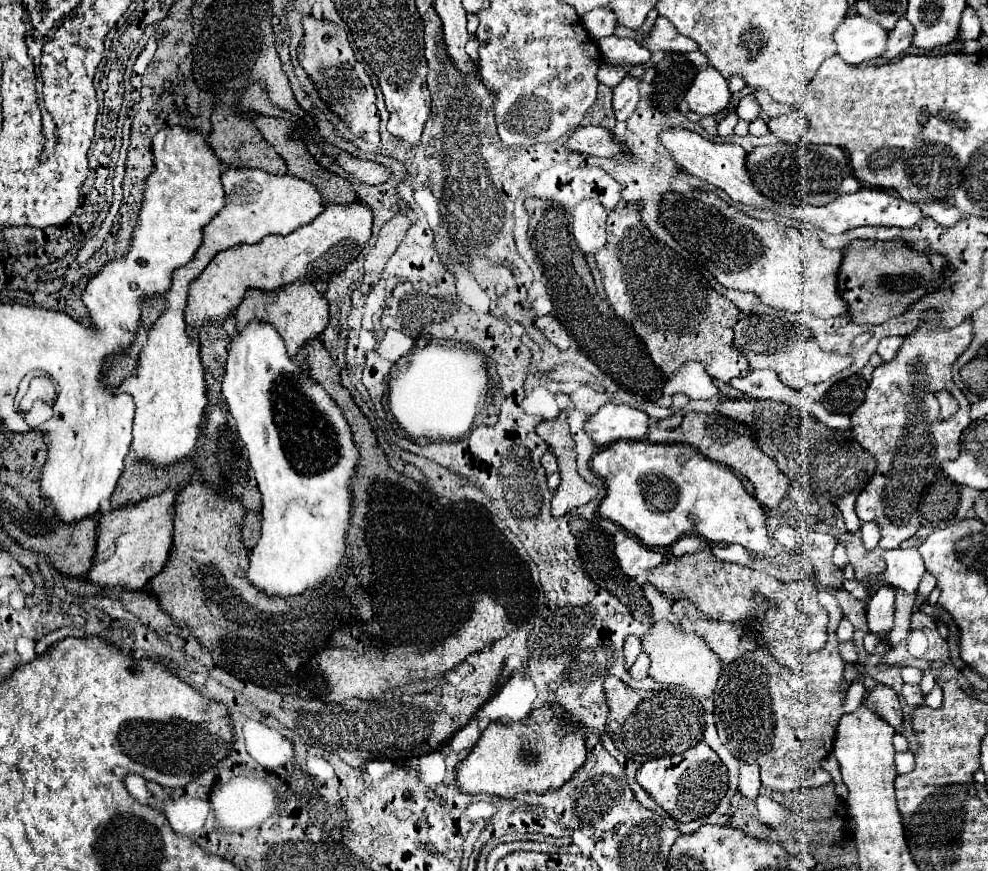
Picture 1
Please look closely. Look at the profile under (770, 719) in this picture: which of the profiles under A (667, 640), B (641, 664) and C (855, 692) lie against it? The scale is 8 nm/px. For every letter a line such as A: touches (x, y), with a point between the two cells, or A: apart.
A: touches (718, 679)
B: apart
C: touches (843, 701)

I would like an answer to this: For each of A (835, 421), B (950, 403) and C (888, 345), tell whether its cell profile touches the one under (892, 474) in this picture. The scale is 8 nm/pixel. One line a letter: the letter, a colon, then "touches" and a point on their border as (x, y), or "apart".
A: touches (849, 422)
B: touches (938, 404)
C: touches (897, 351)

